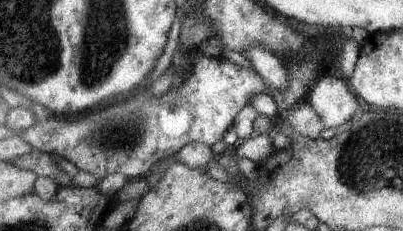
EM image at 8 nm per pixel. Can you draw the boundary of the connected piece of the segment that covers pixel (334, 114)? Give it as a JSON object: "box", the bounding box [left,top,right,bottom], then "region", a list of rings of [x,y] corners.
{"box":[307,76,363,129],"region":[[[332,76],[317,78],[307,92],[307,101],[327,129],[349,126],[355,111],[363,105],[357,102],[347,81]]]}

